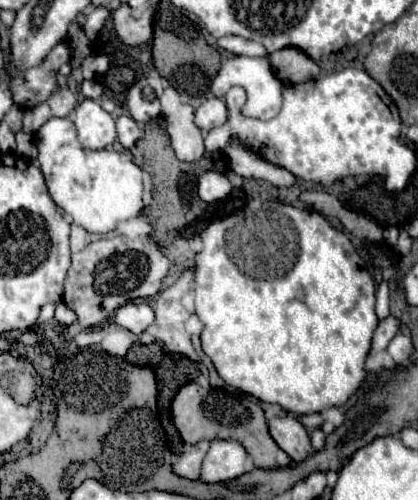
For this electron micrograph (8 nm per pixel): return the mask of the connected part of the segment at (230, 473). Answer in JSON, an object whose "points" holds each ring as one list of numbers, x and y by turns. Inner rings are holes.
{"points":[[215,439,211,441,211,447,209,447,209,453,203,461,203,469,201,469,201,481,205,483,219,483,219,481,231,481,243,473,247,473,247,463,249,459,249,453,243,449,243,445,239,445,239,441,233,441,233,439]]}

